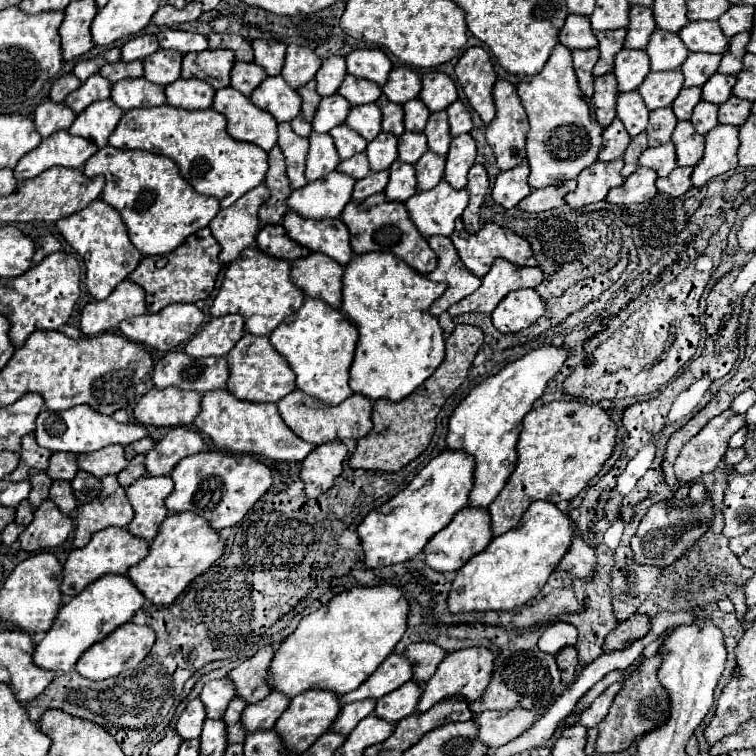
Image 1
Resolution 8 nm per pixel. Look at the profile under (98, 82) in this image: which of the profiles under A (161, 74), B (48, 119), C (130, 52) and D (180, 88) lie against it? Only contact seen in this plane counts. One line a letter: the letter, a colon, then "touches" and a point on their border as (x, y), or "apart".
A: apart
B: touches (70, 107)
C: apart
D: apart

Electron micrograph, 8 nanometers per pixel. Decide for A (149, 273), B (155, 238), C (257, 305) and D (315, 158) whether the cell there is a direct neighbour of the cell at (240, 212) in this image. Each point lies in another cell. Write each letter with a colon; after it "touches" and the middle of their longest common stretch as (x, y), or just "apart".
A: touches (218, 242)
B: touches (214, 216)
C: touches (240, 253)
D: apart

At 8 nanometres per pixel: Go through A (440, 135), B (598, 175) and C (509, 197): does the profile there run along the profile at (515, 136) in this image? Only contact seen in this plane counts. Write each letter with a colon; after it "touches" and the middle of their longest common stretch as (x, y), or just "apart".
A: apart
B: apart
C: touches (513, 166)

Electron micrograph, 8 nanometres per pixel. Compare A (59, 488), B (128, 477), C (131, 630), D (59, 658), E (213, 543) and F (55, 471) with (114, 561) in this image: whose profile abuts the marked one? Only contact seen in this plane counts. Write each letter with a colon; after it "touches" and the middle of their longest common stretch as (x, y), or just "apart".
A: apart
B: apart
C: apart
D: touches (99, 579)
E: touches (139, 560)
F: apart

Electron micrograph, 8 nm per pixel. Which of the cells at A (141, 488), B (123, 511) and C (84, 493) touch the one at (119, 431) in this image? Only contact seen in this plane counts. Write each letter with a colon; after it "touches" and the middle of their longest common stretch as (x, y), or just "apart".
A: apart
B: apart
C: apart

